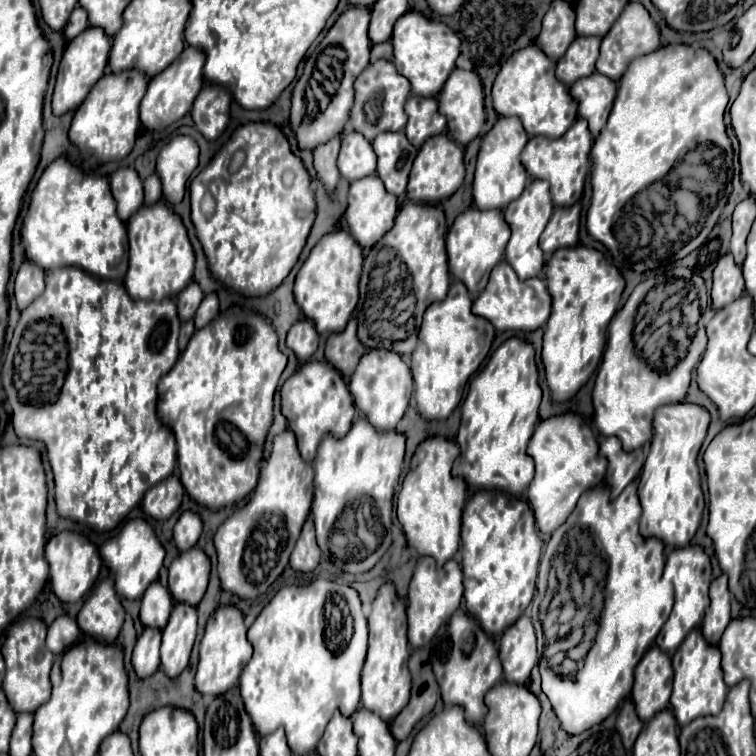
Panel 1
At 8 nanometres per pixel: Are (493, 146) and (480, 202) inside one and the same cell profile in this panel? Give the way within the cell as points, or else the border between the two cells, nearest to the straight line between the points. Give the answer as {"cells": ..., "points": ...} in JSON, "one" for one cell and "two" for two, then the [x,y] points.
{"cells":"one","points":[[491,175]]}

